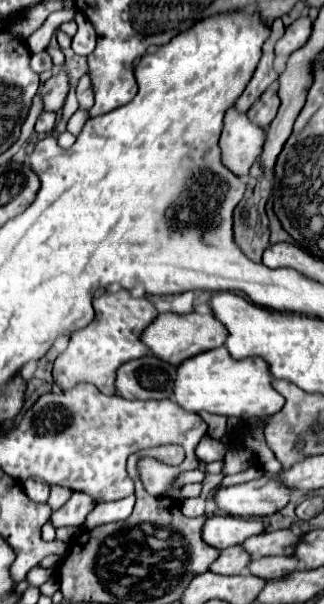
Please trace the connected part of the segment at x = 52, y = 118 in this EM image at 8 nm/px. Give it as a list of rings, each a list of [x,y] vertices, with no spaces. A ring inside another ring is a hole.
[[[42,111],[42,115],[36,121],[36,131],[48,133],[54,129],[54,123],[56,123],[56,113],[54,111]]]

